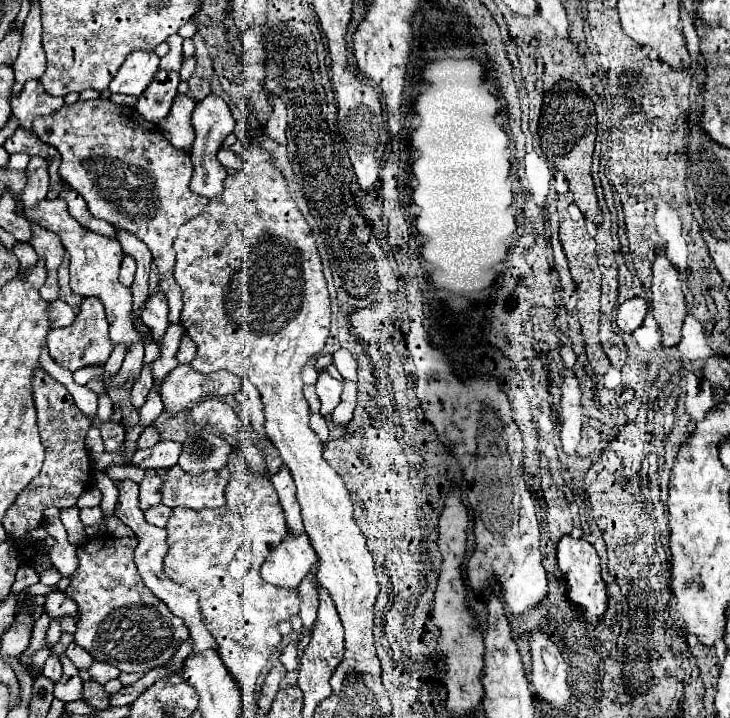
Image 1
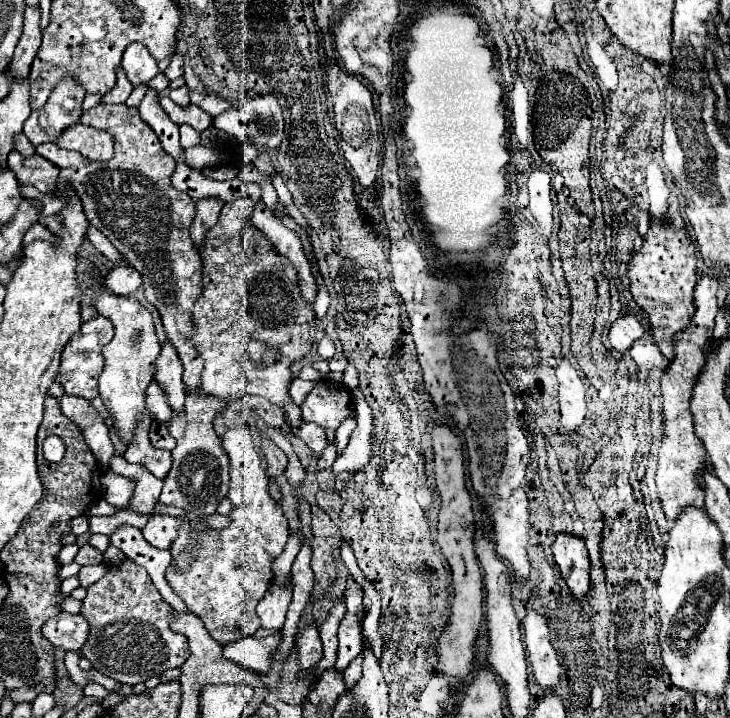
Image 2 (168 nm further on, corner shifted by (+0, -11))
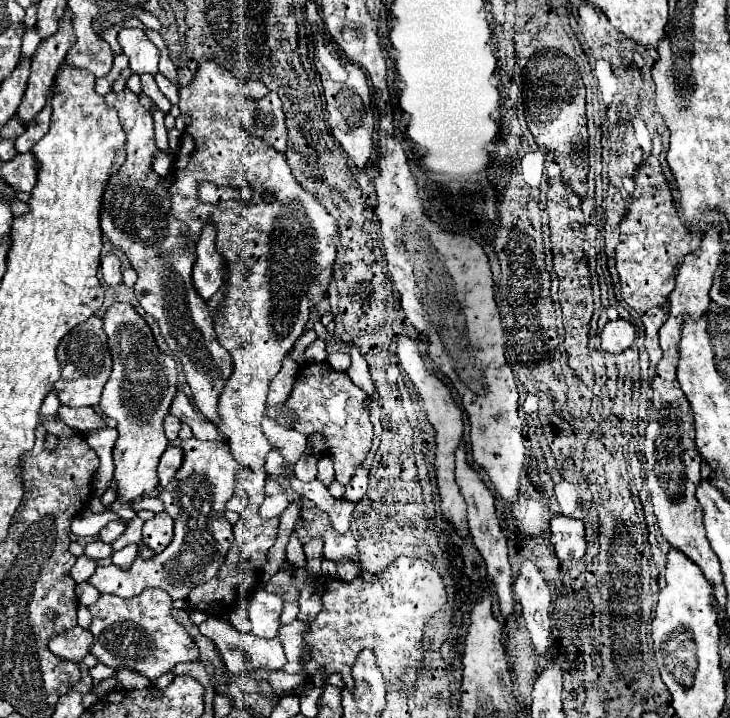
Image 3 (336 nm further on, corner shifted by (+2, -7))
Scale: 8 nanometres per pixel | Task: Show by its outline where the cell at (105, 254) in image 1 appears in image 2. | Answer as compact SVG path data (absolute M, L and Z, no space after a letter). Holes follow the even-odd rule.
M89 265L87 277L89 281L97 281L101 289L97 291L93 299L93 307L99 315L111 319L115 327L115 339L103 347L105 367L99 377L99 395L103 403L107 405L109 413L117 421L115 427L119 429L119 435L125 443L133 439L133 429L137 423L137 415L147 413L145 411L145 387L153 381L155 375L155 359L161 351L159 339L155 335L155 327L151 321L151 313L133 297L119 297L105 289L105 277L111 269L107 265Z

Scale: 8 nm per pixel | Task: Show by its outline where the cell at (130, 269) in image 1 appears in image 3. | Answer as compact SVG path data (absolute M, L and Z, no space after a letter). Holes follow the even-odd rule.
M107 253L103 259L101 259L101 273L103 273L103 279L105 283L109 285L119 285L123 283L123 273L121 273L121 259L113 253Z

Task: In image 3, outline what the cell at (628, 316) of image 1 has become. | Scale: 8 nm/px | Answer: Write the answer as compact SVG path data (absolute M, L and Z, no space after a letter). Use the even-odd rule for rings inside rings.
M625 319L609 321L601 331L601 349L605 349L607 353L615 355L623 353L633 345L633 341L635 341L635 327Z

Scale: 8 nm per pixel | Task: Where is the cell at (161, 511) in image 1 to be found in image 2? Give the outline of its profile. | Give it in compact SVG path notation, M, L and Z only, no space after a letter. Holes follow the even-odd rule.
M153 515L143 527L143 537L157 549L169 549L169 545L177 537L179 523L179 519L169 515Z

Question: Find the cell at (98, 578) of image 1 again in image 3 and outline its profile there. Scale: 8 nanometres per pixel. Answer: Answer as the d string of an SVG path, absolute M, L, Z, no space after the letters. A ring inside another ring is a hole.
M145 589L133 599L121 599L115 595L101 595L97 603L89 607L93 623L93 647L91 653L113 669L129 667L149 679L159 679L169 673L177 663L197 661L199 649L189 633L171 617L171 597L165 591Z

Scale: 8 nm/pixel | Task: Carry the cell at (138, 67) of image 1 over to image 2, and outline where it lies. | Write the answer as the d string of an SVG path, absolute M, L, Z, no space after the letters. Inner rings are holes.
M131 43L125 53L123 53L123 61L121 67L127 73L127 79L133 87L139 85L147 85L151 81L151 77L155 77L159 73L157 69L157 61L149 55L147 47L143 47L141 43Z

